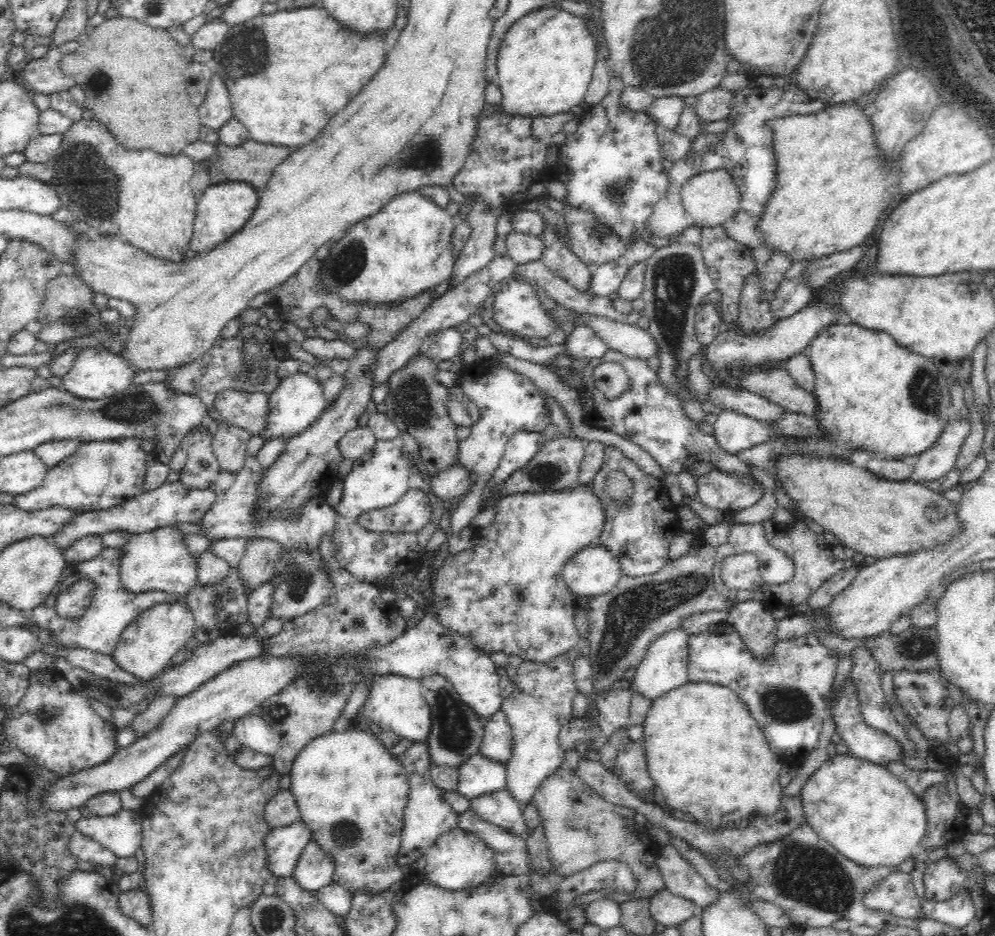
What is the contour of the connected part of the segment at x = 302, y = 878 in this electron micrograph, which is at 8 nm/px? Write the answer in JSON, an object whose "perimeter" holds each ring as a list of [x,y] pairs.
{"perimeter":[[[312,839],[298,859],[293,877],[304,890],[318,891],[333,883],[335,864],[331,854]]]}

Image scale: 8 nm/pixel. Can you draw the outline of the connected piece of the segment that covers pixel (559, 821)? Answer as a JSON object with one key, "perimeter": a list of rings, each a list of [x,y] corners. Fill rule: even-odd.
{"perimeter":[[[565,767],[556,769],[543,783],[531,802],[544,824],[547,851],[556,874],[568,876],[594,863],[613,860],[626,863],[634,871],[632,875],[637,884],[635,891],[626,894],[626,901],[634,898],[649,900],[665,889],[660,869],[656,867],[656,856],[662,846],[652,840],[646,826],[636,824],[634,810],[602,799]]]}

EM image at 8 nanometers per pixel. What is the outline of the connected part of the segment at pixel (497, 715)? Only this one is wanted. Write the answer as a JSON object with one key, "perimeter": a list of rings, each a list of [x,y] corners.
{"perimeter":[[[500,709],[490,714],[484,722],[484,738],[480,755],[504,764],[512,755],[513,730],[506,713]]]}

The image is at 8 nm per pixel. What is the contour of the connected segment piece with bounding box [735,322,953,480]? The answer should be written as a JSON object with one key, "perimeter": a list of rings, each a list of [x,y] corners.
{"perimeter":[[[848,323],[844,325],[840,324],[830,324],[830,326],[826,326],[824,330],[814,338],[810,345],[807,347],[805,351],[806,355],[811,362],[811,367],[813,368],[815,374],[815,389],[814,394],[818,404],[818,416],[816,416],[816,420],[820,423],[819,426],[823,428],[823,430],[827,431],[827,435],[825,437],[810,437],[805,439],[804,437],[800,437],[799,439],[796,437],[784,437],[784,436],[774,436],[770,440],[766,442],[761,442],[760,444],[752,446],[752,448],[747,448],[746,450],[740,450],[740,452],[736,452],[736,456],[744,461],[745,463],[752,464],[752,466],[758,466],[758,468],[764,468],[764,470],[770,470],[774,475],[775,480],[778,480],[776,477],[776,473],[774,473],[774,456],[776,454],[790,454],[790,452],[815,452],[815,454],[821,454],[822,456],[829,456],[830,458],[839,458],[840,460],[847,460],[848,456],[852,454],[852,452],[870,452],[872,455],[878,455],[886,459],[899,459],[902,456],[914,456],[921,455],[926,450],[930,449],[930,446],[933,446],[934,442],[938,440],[938,435],[942,432],[942,428],[949,424],[949,421],[953,417],[953,411],[951,410],[950,403],[950,384],[949,378],[945,375],[945,373],[941,373],[937,364],[932,362],[932,360],[926,358],[925,356],[914,354],[910,349],[906,349],[904,346],[898,344],[890,334],[886,334],[882,332],[882,330],[874,330],[867,329],[866,327],[860,326],[856,323]]]}

